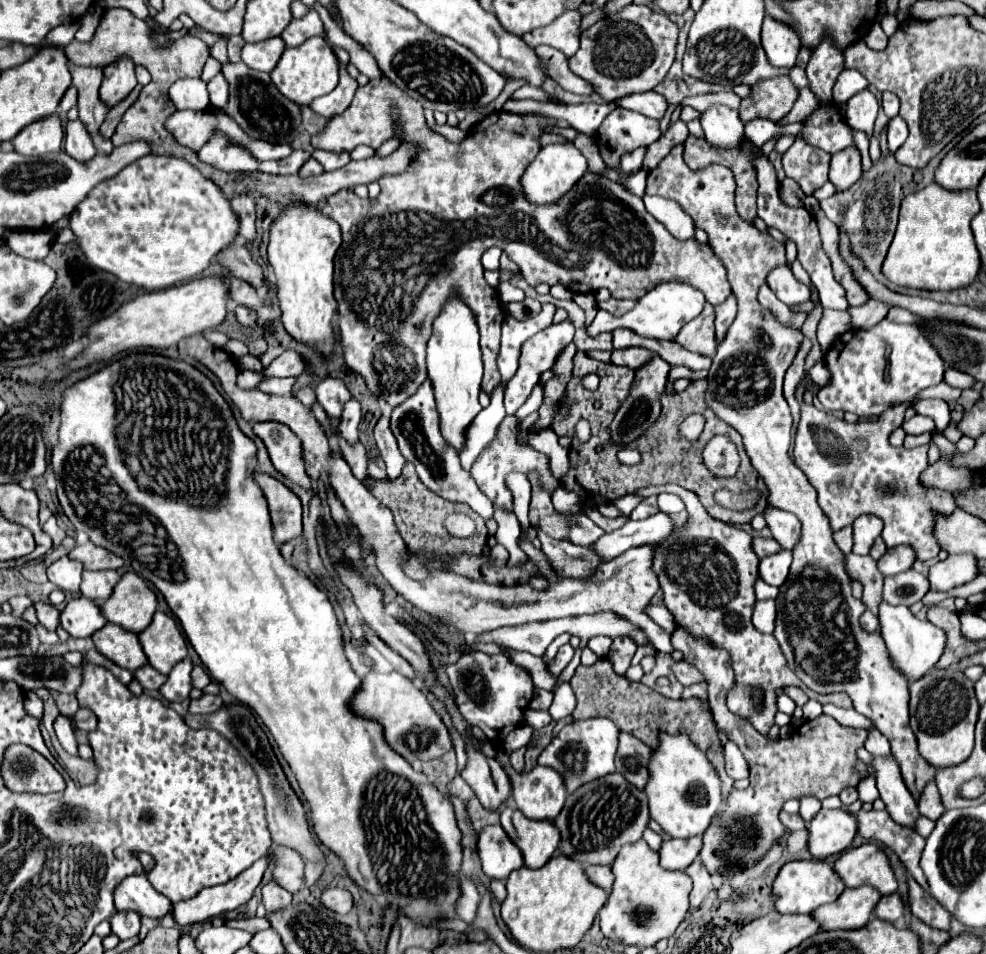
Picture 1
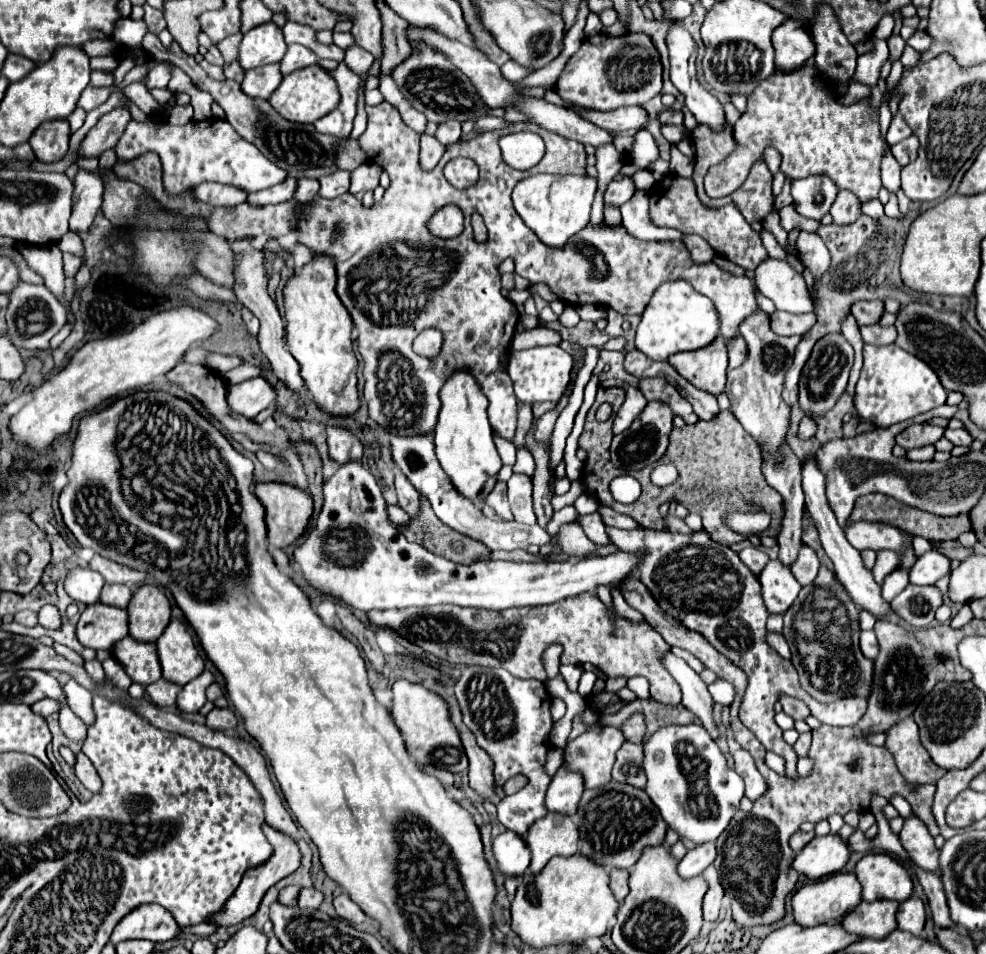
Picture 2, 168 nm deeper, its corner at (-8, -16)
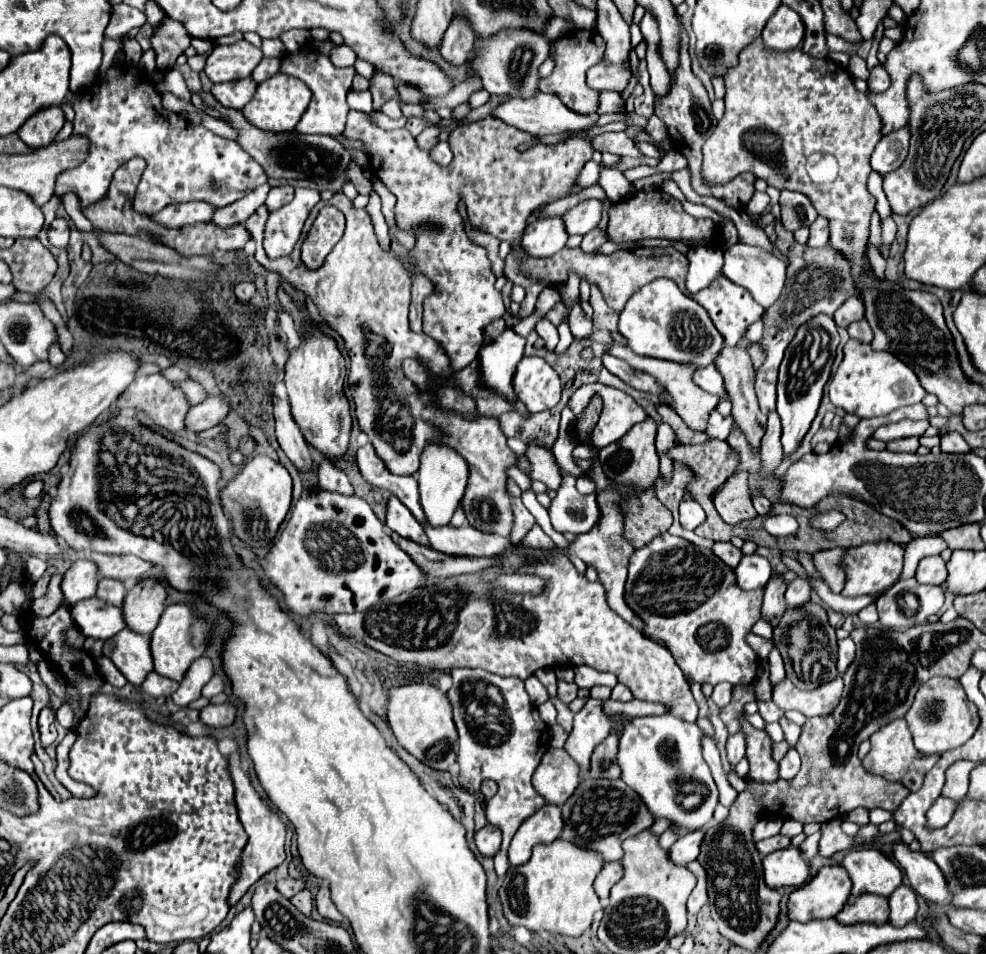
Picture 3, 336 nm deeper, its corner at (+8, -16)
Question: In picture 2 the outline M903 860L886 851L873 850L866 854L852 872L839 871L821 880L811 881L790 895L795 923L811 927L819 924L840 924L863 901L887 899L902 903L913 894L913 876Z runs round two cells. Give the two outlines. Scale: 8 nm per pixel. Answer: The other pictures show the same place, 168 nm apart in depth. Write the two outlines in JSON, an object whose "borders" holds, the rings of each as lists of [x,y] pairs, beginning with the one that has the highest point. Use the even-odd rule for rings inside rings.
{"borders":[[[[870,851],[857,862],[854,871],[862,887],[863,901],[887,899],[902,903],[914,895],[913,876],[903,860],[886,851]]],[[[839,871],[821,880],[811,881],[790,895],[795,923],[811,927],[819,924],[840,924],[858,904],[863,902],[862,887],[855,871]]]]}

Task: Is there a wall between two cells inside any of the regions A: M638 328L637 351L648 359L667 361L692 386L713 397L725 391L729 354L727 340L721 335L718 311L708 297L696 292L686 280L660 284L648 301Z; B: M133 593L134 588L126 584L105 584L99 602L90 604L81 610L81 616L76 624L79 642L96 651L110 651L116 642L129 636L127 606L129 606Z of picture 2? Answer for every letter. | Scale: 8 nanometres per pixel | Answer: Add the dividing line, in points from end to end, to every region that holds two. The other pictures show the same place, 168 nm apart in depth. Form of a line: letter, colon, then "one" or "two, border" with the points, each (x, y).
A: two, border (720, 334), (704, 347), (688, 351), (678, 351), (669, 356), (667, 360)
B: two, border (99, 602), (113, 605), (126, 609)

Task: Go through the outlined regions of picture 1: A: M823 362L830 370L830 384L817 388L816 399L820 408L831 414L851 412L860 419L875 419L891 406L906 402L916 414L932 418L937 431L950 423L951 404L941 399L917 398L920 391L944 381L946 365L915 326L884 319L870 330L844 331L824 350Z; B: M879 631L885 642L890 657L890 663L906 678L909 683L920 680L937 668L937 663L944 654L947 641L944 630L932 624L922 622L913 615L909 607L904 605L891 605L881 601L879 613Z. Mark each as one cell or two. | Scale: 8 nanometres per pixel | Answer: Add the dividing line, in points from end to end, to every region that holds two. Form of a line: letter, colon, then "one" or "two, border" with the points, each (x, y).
A: one
B: one

